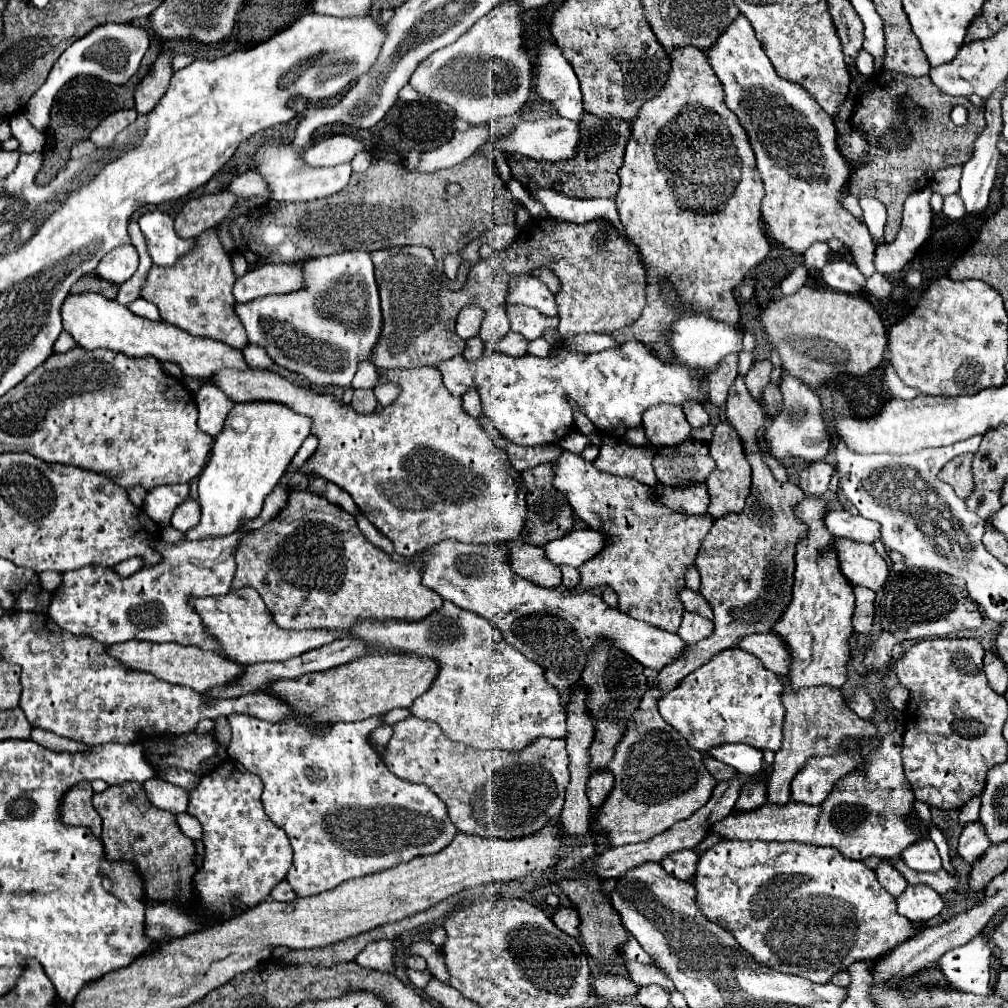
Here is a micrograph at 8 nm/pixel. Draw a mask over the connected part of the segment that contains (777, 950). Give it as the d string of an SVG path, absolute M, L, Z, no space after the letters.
M724 840L700 856L692 884L698 890L696 900L704 916L726 928L758 962L810 982L830 982L838 970L860 960L880 958L920 932L918 926L896 912L896 900L878 884L874 870L838 854L834 848L802 842Z

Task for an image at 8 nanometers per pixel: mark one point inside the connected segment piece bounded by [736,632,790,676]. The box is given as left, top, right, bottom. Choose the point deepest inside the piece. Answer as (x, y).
(768, 647)

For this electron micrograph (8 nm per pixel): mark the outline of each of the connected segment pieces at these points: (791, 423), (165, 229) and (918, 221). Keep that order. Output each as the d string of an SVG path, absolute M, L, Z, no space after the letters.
M786 372L782 374L782 394L784 394L784 408L776 418L772 418L764 436L770 454L776 456L780 462L790 462L790 464L794 460L802 460L802 462L824 460L824 456L830 450L830 434L822 418L820 396L812 388L808 388L802 380Z
M160 210L146 212L144 216L140 216L138 224L140 224L140 230L146 238L148 254L156 266L170 268L182 256L190 254L190 250L198 248L198 238L180 238L174 232L172 218L166 212L160 212Z
M922 188L910 194L904 202L902 228L892 244L878 246L876 250L876 270L880 274L900 272L918 252L918 248L928 240L932 230L932 206L930 188Z

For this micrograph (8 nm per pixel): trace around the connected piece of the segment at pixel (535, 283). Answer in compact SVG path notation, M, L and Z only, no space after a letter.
M512 274L508 278L508 296L506 304L524 304L536 308L544 316L556 316L554 294L544 282L526 274Z

